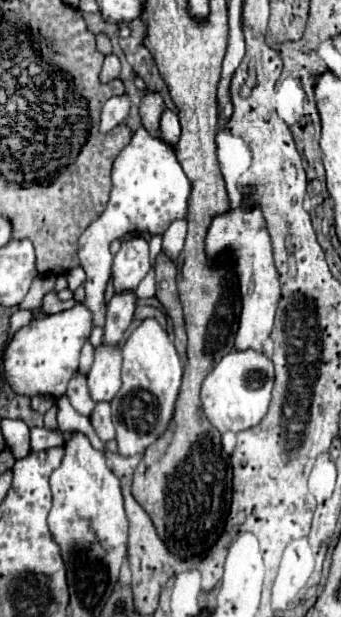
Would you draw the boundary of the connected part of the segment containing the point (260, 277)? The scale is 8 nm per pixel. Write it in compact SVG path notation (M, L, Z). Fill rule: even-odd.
M243 200L243 202L253 210L247 212L243 208L233 208L223 216L215 216L207 232L205 246L207 246L209 258L215 258L225 250L229 250L235 258L235 272L239 274L239 286L243 294L243 310L241 310L237 338L235 338L235 350L263 352L263 342L271 334L273 316L279 302L279 280L277 280L277 270L273 266L271 242L265 230L263 214L251 200Z

